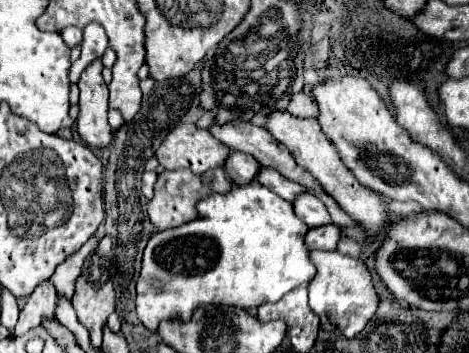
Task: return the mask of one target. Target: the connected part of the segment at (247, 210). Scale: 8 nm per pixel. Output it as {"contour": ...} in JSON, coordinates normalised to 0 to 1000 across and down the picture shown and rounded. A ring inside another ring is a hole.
{"contour":[[[544,516],[527,527],[497,527],[484,550],[450,550],[420,578],[420,595],[429,606],[420,623],[382,646],[335,657],[313,686],[288,844],[292,895],[309,929],[335,935],[343,907],[377,895],[386,907],[403,907],[412,878],[429,861],[501,861],[522,878],[539,878],[557,861],[599,850],[625,816],[659,805],[672,788],[676,759],[667,754],[650,697],[659,640],[629,612],[620,572],[595,561],[561,521]]]}

